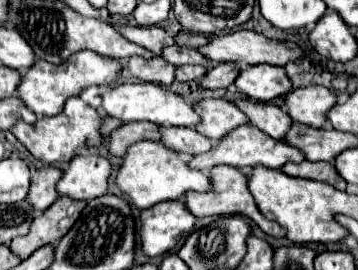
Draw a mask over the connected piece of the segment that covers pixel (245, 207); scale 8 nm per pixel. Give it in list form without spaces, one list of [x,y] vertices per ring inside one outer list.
[[[218,165],[216,169],[210,171],[212,177],[212,191],[208,193],[198,193],[198,191],[188,191],[186,193],[186,205],[196,217],[212,217],[212,215],[244,215],[250,217],[266,235],[270,237],[284,237],[286,231],[276,225],[274,221],[268,221],[256,207],[256,201],[248,189],[248,177],[238,169],[238,167],[228,167],[228,165]]]

